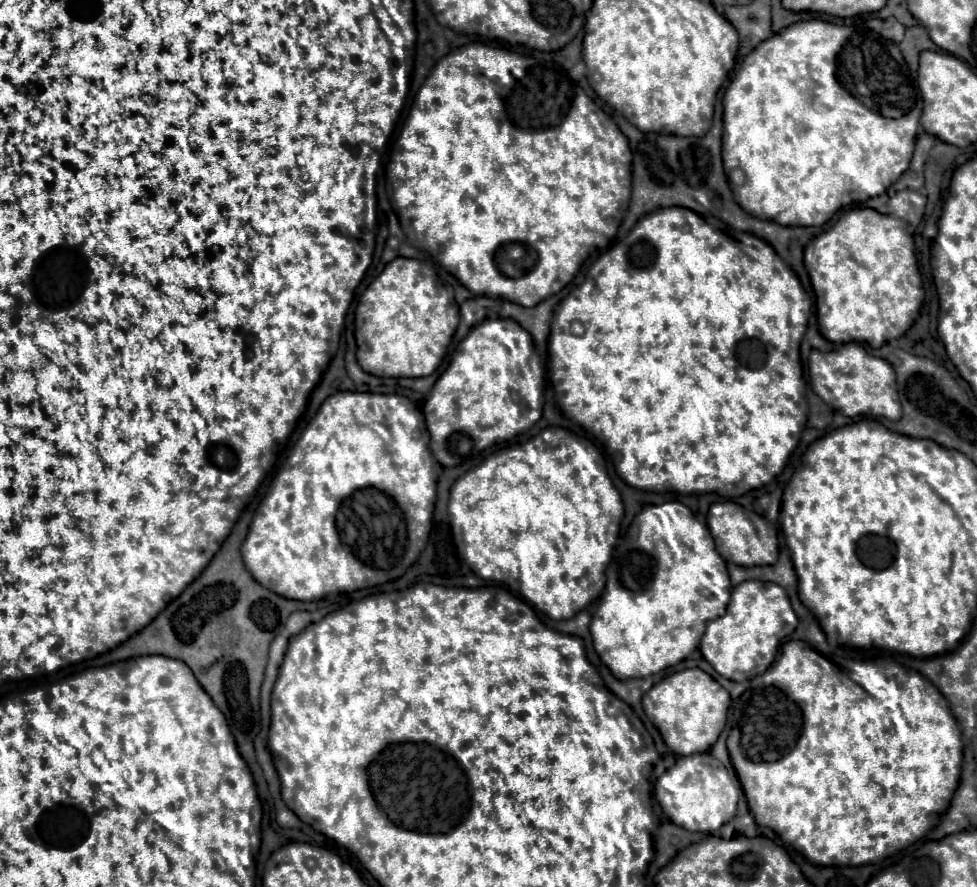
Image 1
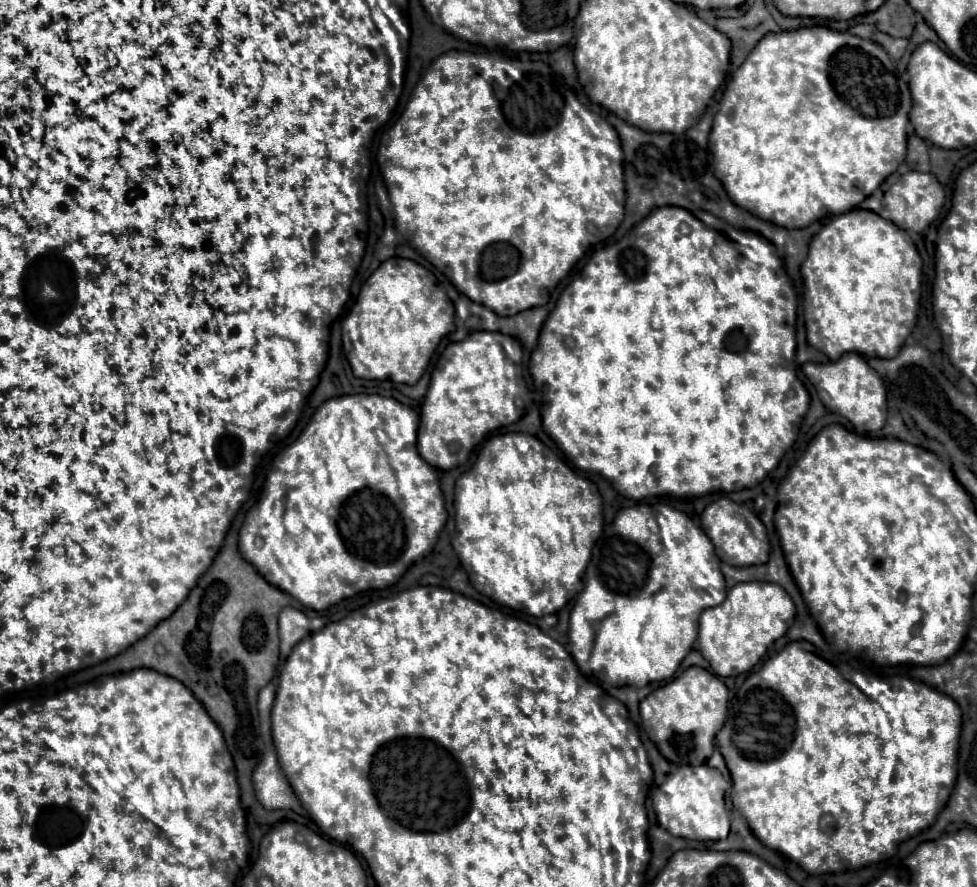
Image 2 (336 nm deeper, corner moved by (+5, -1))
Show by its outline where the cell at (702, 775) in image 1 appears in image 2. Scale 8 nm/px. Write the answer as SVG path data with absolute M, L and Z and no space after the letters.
M701 764L674 767L667 780L653 794L653 808L657 812L659 826L669 830L673 836L689 840L723 840L729 834L729 810L725 806L725 790L729 782L719 770Z

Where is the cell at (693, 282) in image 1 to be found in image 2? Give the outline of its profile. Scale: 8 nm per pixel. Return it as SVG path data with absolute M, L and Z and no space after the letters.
M663 206L663 208L655 208L655 210L653 210L653 212L651 212L651 214L649 214L649 216L647 216L647 218L643 218L643 220L641 220L641 222L639 222L639 224L637 224L637 226L635 226L635 230L633 230L633 232L631 232L631 234L629 234L629 236L625 236L625 238L621 238L621 240L619 240L619 242L613 242L613 244L607 244L607 246L605 246L605 248L601 248L601 250L597 250L597 252L595 252L595 254L593 254L593 256L591 256L591 258L589 258L589 262L587 262L587 264L585 264L585 266L583 266L583 270L581 270L581 274L579 274L579 276L577 276L577 278L575 278L575 280L573 280L573 282L571 282L571 284L569 284L569 286L567 286L567 288L565 288L565 290L563 290L563 292L561 292L561 296L559 296L559 300L557 300L557 306L555 306L555 310L553 310L553 312L551 312L551 314L549 314L549 318L547 318L547 320L545 320L545 324L543 324L543 328L541 328L541 334L539 334L539 346L537 346L537 350L535 350L535 352L533 352L533 356L531 356L531 376L533 376L533 381L534 381L534 385L535 385L535 388L536 388L536 389L537 389L537 390L539 390L539 391L540 391L540 392L542 392L542 393L543 393L543 395L544 395L544 397L543 397L543 398L542 398L542 401L543 401L543 402L544 402L544 403L543 403L543 405L542 405L542 422L543 422L543 427L544 427L544 428L545 428L545 430L546 430L546 431L547 431L547 433L548 433L548 434L549 434L549 435L550 435L550 436L551 436L551 437L552 437L552 438L553 438L553 439L554 439L554 440L555 440L555 441L556 441L556 443L557 443L557 444L558 444L558 445L559 445L559 447L560 447L560 448L561 448L561 450L562 450L562 451L563 451L563 453L564 453L564 454L565 454L565 456L566 456L566 458L567 458L567 459L569 459L569 460L570 460L570 461L571 461L571 462L572 462L572 463L573 463L573 464L574 464L574 466L575 466L575 467L576 467L576 468L580 468L580 469L582 469L582 470L585 470L585 471L591 471L591 472L597 472L597 474L601 474L601 476L605 476L605 478L607 478L607 480L611 480L611 482L613 482L613 488L615 488L615 490L617 490L617 492L619 492L619 494L623 494L623 496L629 496L629 498L635 498L635 500L641 500L641 498L649 498L649 496L661 496L661 494L668 494L668 495L673 495L673 496L705 496L705 494L711 494L711 492L735 492L735 490L743 490L743 488L753 488L753 486L755 486L755 484L759 484L759 482L761 482L761 480L763 480L763 478L765 478L765 476L767 476L767 474L769 474L769 472L771 472L771 470L774 470L774 469L775 469L775 468L776 468L776 467L777 467L777 464L779 464L779 462L780 462L780 460L781 460L781 458L783 458L783 456L784 456L784 454L785 454L785 453L786 453L786 452L787 452L787 451L788 451L788 450L789 450L789 449L790 449L790 448L791 448L791 447L792 447L792 445L793 445L793 444L794 444L794 442L795 442L795 439L796 439L796 436L797 436L797 432L798 432L798 427L797 427L797 424L800 424L800 422L801 422L801 420L802 420L802 418L803 418L803 416L805 416L805 412L807 412L807 408L809 408L809 394L807 394L807 390L805 390L805 386L803 386L803 382L801 382L801 380L799 380L799 378L797 378L797 366L795 366L795 312L797 312L797 298L795 298L795 292L793 292L793 286L791 286L791 280L789 280L789 276L787 276L787 274L786 274L786 273L785 273L785 270L783 270L783 268L782 268L782 265L783 265L783 262L782 262L782 261L781 261L781 260L780 260L780 258L779 258L779 257L778 257L778 256L777 256L777 255L776 255L776 253L775 253L775 250L774 250L774 247L773 247L773 246L772 246L772 244L771 244L771 248L773 248L773 250L769 250L769 252L767 252L767 250L755 250L755 248L753 248L753 246L745 246L745 244L743 244L743 245L741 245L741 244L739 244L739 243L736 243L736 242L735 242L735 241L733 241L733 240L731 240L731 239L729 239L729 238L727 238L727 236L723 236L723 234L721 234L721 232L717 232L717 230L713 230L713 228L709 228L709 226L705 226L705 224L703 224L703 222L701 222L701 220L697 220L697 218L695 218L695 216L693 216L693 214L691 214L691 212L689 212L689 210L685 210L685 208L677 208L677 206Z

